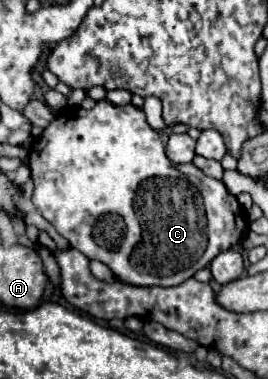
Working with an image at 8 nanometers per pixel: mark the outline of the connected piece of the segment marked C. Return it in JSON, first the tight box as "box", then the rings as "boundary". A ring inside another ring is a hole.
{"box":[29,99,247,287],"boundary":[[[101,99],[91,109],[71,107],[57,115],[59,117],[49,123],[29,153],[31,177],[35,181],[33,203],[39,207],[41,215],[71,243],[73,249],[81,251],[89,259],[105,263],[123,283],[139,287],[181,285],[199,269],[207,267],[217,253],[243,241],[247,233],[247,215],[237,203],[237,197],[225,189],[223,181],[203,175],[203,171],[193,167],[193,163],[173,165],[165,155],[159,133],[149,127],[143,109],[133,103],[113,105],[107,99]],[[143,181],[149,181],[147,195],[141,199],[139,207],[133,209],[137,187]],[[149,213],[153,213],[153,225],[140,226],[141,219]],[[117,214],[126,223],[126,234],[120,247],[109,247],[109,227],[115,229],[123,223]],[[105,215],[109,215],[111,221],[103,223]]]}

